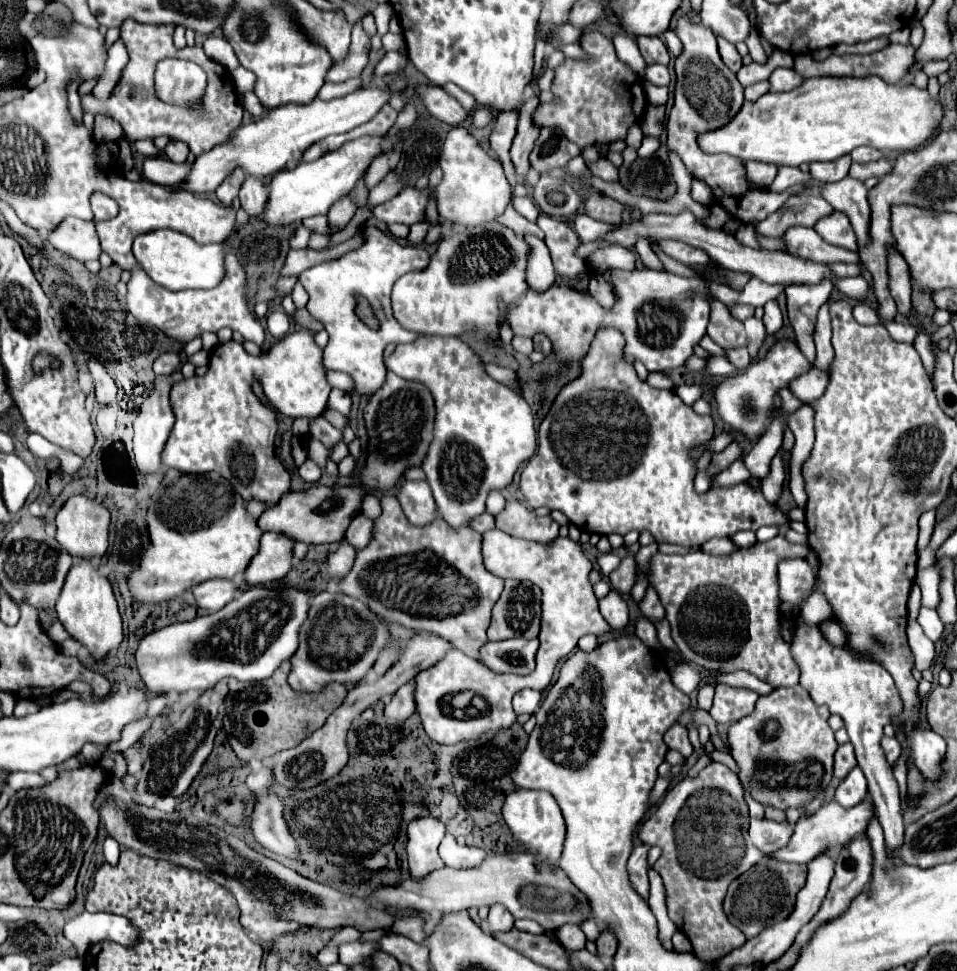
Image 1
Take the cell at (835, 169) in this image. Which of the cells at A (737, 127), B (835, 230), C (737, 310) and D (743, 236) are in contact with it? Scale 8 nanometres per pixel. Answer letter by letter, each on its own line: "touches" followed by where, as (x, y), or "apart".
A: touches (829, 160)
B: apart
C: apart
D: apart

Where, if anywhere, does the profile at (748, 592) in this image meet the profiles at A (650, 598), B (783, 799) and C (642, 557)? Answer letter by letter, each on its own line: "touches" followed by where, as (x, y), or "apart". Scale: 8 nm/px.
A: touches (659, 600)
B: touches (785, 686)
C: touches (648, 561)

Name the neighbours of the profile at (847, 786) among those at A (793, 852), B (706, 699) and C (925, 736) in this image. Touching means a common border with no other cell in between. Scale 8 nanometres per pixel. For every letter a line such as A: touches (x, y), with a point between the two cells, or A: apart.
A: touches (849, 807)
B: apart
C: apart

